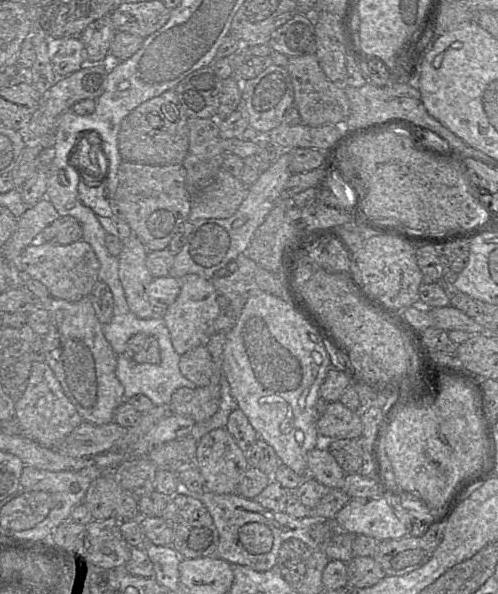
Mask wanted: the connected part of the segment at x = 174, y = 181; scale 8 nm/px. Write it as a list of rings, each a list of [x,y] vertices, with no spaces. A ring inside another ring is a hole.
[[[123,161],[117,174],[118,186],[114,200],[132,233],[142,241],[148,252],[168,249],[179,227],[189,221],[192,208],[184,166],[146,165]]]

